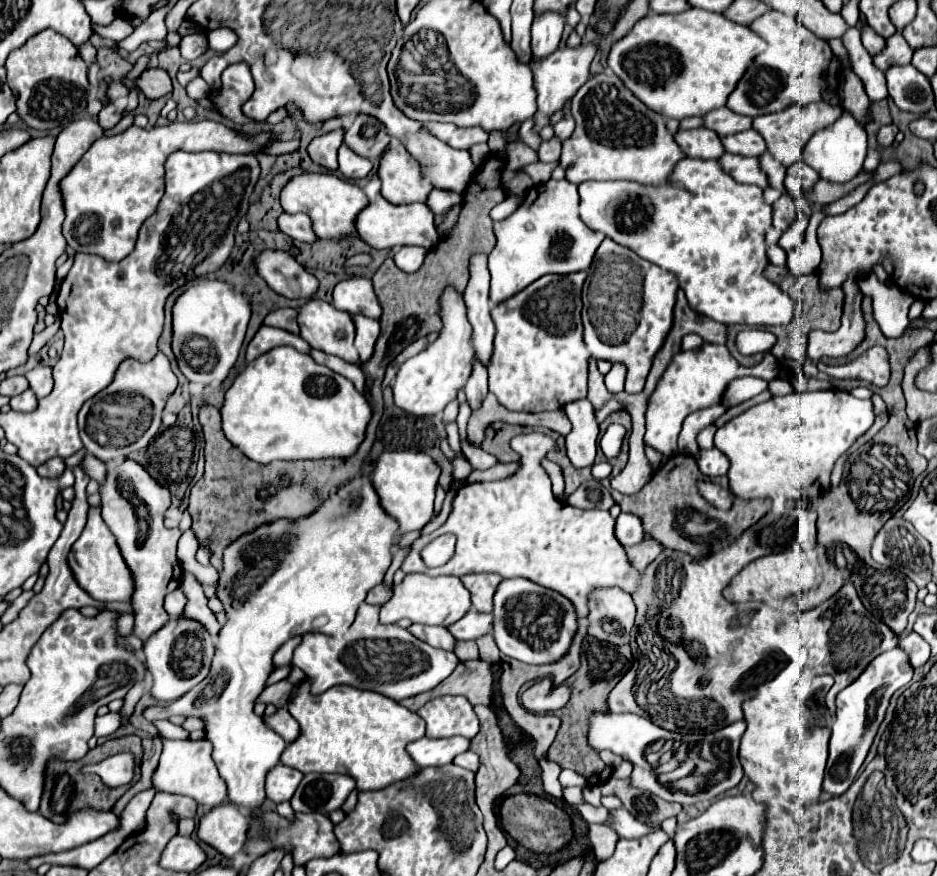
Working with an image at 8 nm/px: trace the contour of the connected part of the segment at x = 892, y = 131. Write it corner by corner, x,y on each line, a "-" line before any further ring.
885,125
885,127
881,127
879,133
877,133
877,143
879,143
881,147
889,147
889,145
893,143
895,135
897,135
897,127
895,127
895,125

